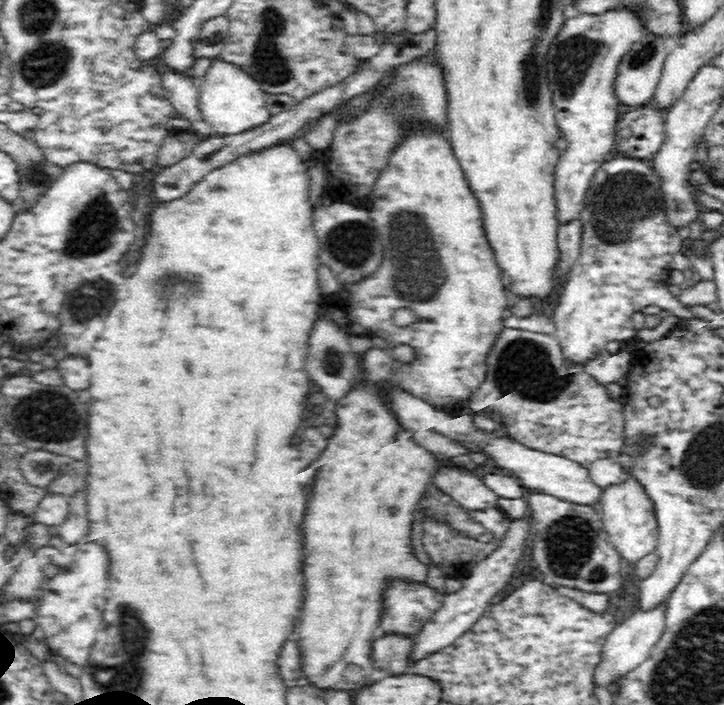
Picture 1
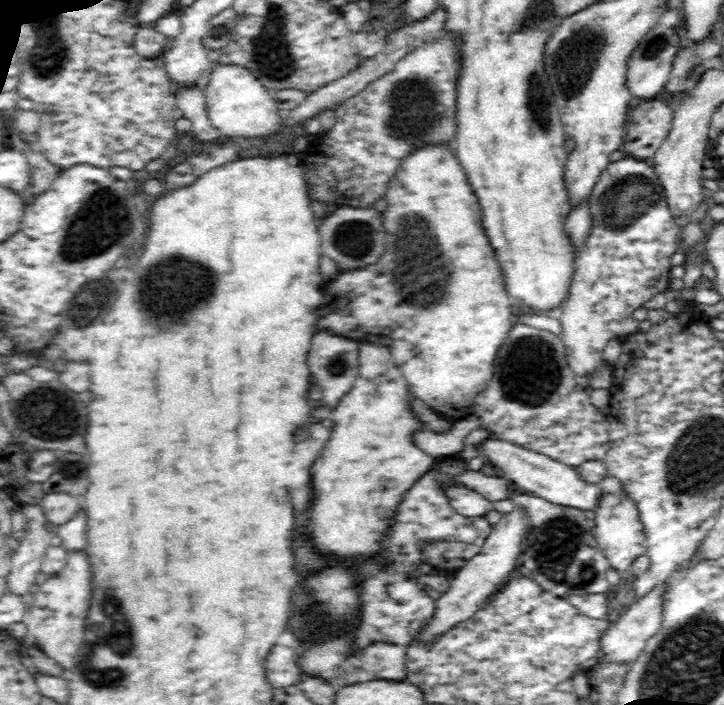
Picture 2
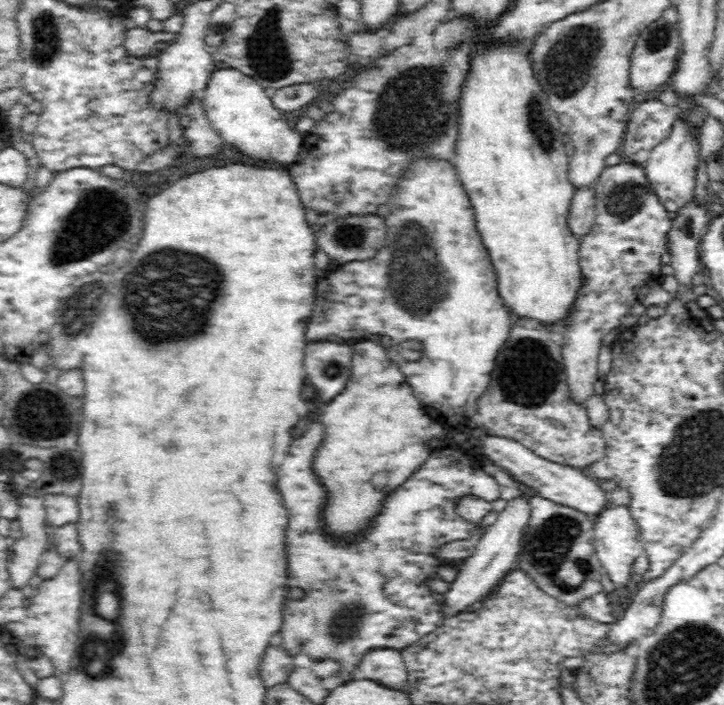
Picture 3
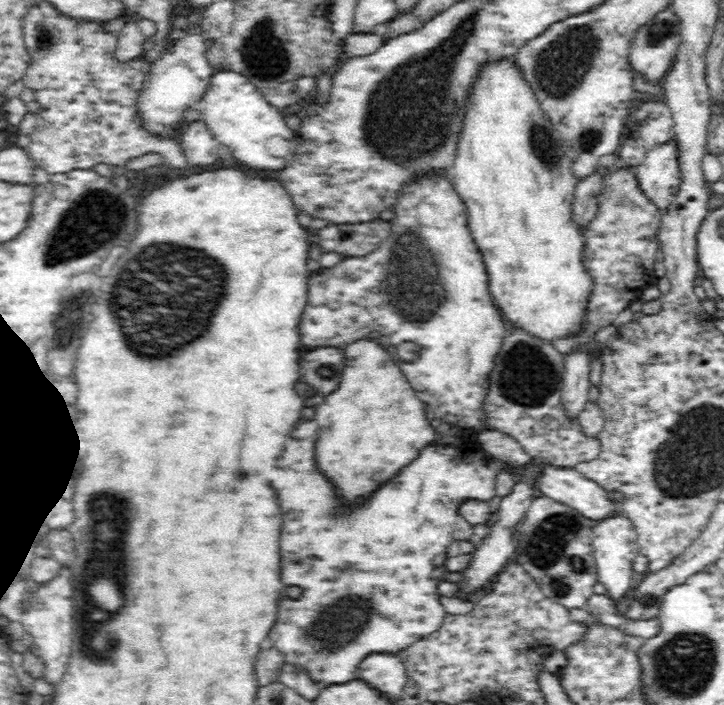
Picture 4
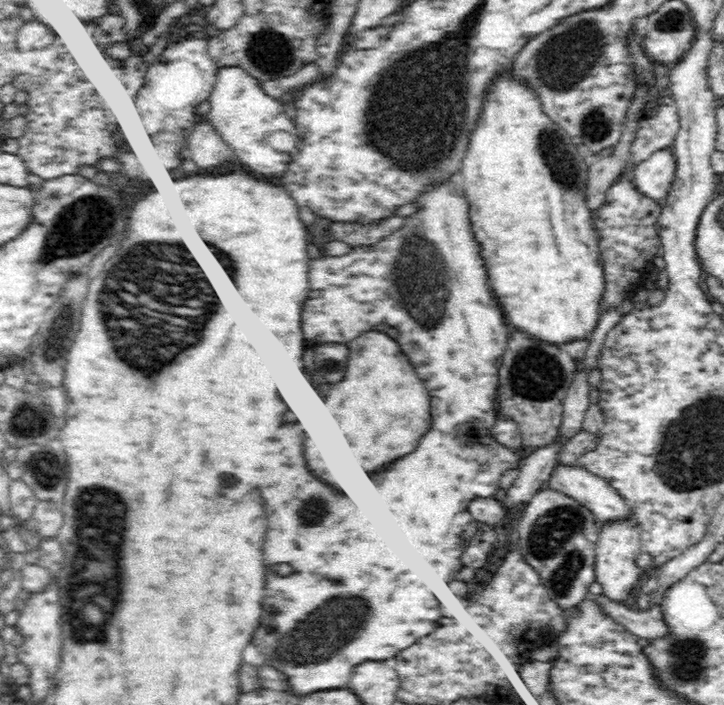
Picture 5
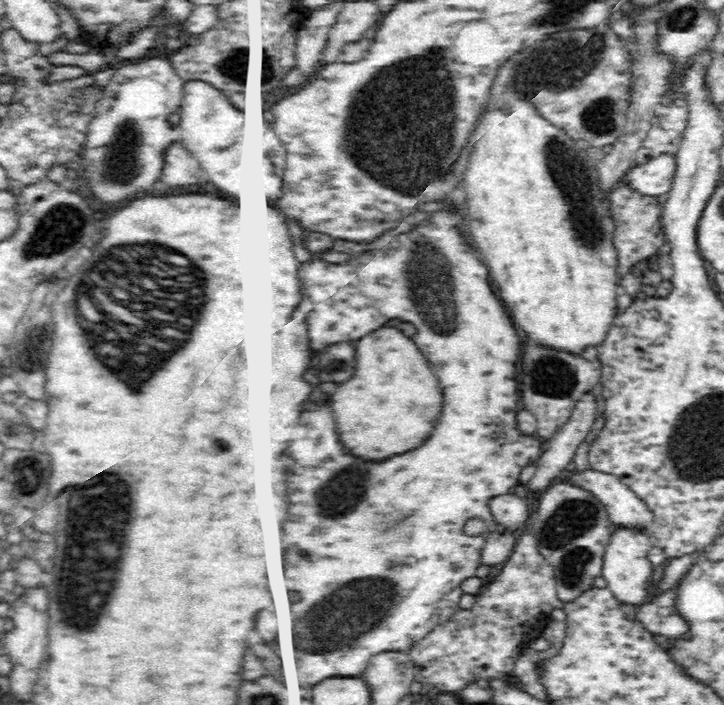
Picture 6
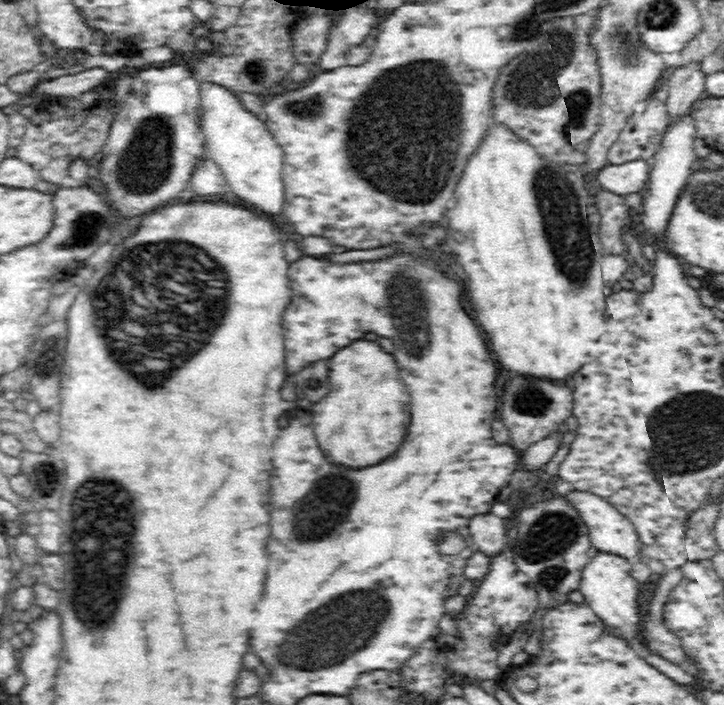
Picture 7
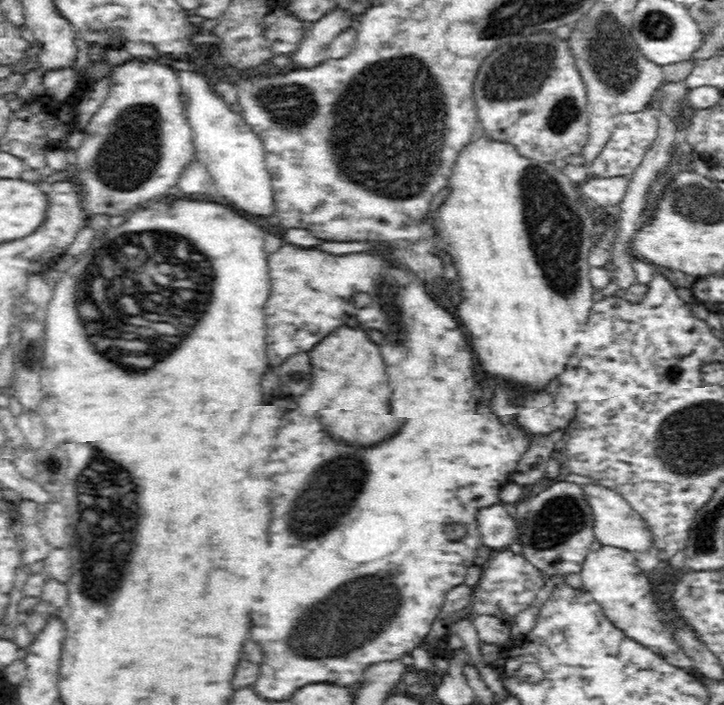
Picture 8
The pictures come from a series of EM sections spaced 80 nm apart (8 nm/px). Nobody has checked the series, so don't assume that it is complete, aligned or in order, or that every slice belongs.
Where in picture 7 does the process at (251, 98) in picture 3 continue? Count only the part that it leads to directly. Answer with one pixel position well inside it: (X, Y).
(249, 157)

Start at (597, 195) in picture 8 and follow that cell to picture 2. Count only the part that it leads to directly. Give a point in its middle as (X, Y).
(678, 164)

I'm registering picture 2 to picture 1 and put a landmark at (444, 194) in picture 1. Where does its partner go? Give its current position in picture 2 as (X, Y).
(451, 191)

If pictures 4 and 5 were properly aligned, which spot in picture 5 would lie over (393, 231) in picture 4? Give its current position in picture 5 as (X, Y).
(402, 224)

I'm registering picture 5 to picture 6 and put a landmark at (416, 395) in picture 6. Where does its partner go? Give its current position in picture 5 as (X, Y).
(399, 396)

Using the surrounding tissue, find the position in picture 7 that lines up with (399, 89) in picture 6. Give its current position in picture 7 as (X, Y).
(407, 92)

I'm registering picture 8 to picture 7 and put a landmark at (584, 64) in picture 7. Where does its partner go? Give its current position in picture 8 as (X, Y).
(577, 75)

